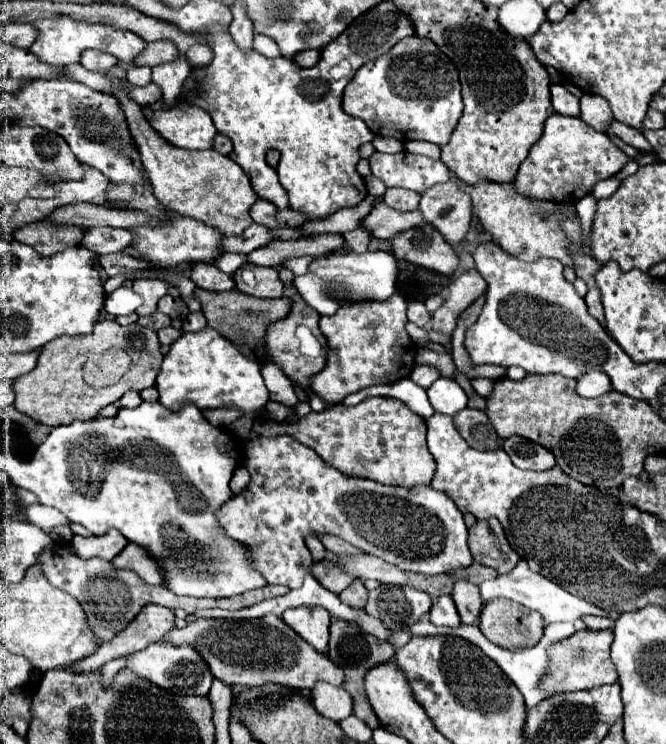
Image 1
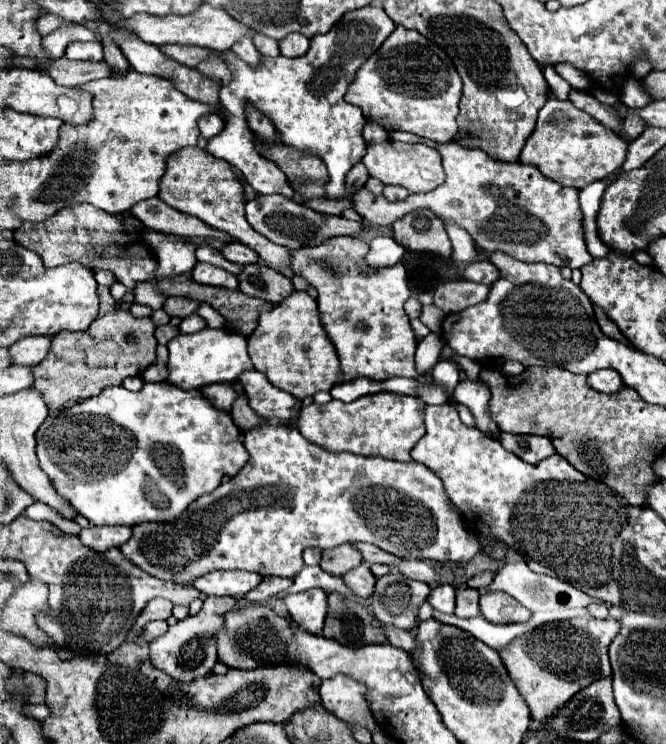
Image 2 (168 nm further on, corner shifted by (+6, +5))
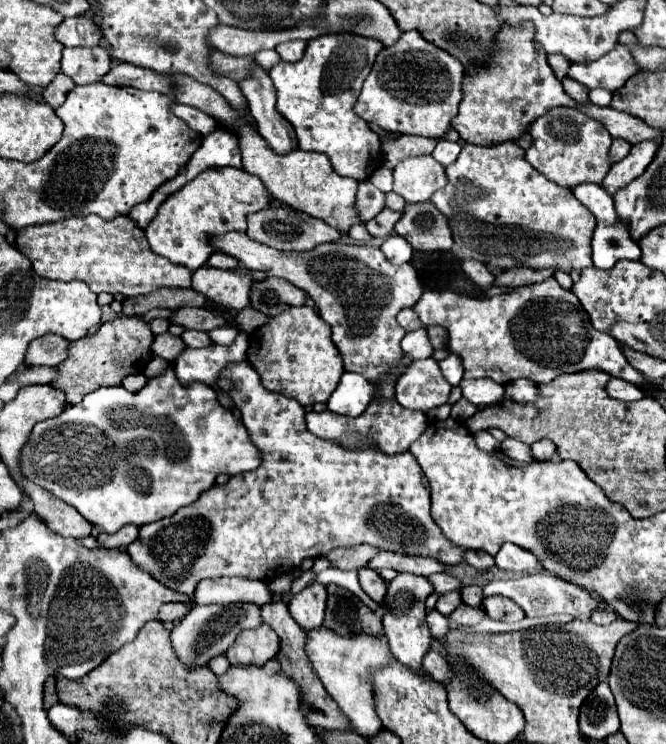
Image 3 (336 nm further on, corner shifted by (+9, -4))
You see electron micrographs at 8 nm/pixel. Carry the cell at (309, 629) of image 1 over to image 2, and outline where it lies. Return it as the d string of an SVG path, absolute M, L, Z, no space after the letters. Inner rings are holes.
M311 588L307 592L287 594L285 606L291 618L299 624L299 628L311 634L321 634L323 620L327 614L327 594L323 590Z

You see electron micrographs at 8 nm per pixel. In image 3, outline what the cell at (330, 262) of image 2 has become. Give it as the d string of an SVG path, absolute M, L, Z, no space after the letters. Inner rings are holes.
M238 231L214 235L208 243L218 251L236 257L252 271L288 279L308 293L308 297L314 299L320 317L332 327L332 341L342 355L344 371L360 373L370 383L398 379L406 371L410 359L400 347L406 331L396 323L396 315L404 307L414 307L424 291L416 269L410 263L392 265L380 249L370 245L324 243L308 253L276 251Z

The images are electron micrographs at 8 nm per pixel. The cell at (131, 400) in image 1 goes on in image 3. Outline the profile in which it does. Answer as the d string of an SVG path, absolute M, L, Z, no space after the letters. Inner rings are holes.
M138 373L138 375L132 375L132 377L126 377L126 379L122 381L122 387L124 387L126 391L130 391L130 393L136 393L136 391L140 391L144 385L146 385L146 377L144 377L142 373Z

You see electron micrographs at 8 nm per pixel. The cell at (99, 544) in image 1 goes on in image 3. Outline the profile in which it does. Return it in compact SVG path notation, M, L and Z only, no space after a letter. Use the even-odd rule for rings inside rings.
M126 525L114 535L100 533L96 539L98 539L100 547L104 547L104 549L126 549L132 541L136 541L136 537L138 537L138 527Z

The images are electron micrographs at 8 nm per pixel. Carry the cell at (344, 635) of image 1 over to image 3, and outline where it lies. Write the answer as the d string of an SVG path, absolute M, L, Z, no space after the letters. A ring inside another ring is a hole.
M336 585L328 587L324 627L342 637L360 633L382 637L382 619L356 597L352 597L352 593L336 589Z

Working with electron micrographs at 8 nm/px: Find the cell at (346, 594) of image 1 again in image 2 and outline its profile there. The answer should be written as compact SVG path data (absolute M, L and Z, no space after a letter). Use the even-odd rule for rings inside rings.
M359 564L357 568L353 568L351 572L347 572L345 576L345 582L347 582L347 586L355 592L355 596L359 596L359 598L369 598L371 596L371 592L373 592L373 588L375 588L375 576L371 574L371 570L369 570L369 566L367 564Z

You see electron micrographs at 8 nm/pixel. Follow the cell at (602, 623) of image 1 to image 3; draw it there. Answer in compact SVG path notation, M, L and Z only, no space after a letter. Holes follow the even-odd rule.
M596 609L596 611L592 613L590 621L592 621L592 623L598 623L598 625L608 625L608 623L612 623L616 617L618 617L618 615L616 615L612 609Z

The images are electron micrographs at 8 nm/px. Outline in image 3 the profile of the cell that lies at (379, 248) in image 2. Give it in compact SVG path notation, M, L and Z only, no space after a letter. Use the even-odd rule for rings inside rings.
M392 233L388 239L384 239L384 243L380 245L380 251L386 255L388 261L392 261L394 265L402 265L408 263L412 257L412 247L408 245L408 241L404 241L402 237L398 237L396 233Z

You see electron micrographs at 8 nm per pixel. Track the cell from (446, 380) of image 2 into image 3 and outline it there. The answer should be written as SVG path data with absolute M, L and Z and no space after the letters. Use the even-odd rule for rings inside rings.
M448 355L444 361L440 361L440 369L442 369L442 375L444 379L450 383L450 385L458 385L460 379L462 379L462 365L460 365L460 359L454 357L454 355Z

